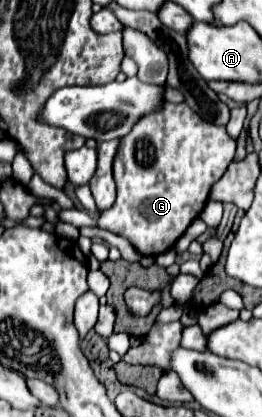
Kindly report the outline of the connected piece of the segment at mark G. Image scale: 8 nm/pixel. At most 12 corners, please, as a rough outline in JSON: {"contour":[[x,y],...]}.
{"contour":[[186,103],[122,137],[98,227],[176,245],[236,141]]}

